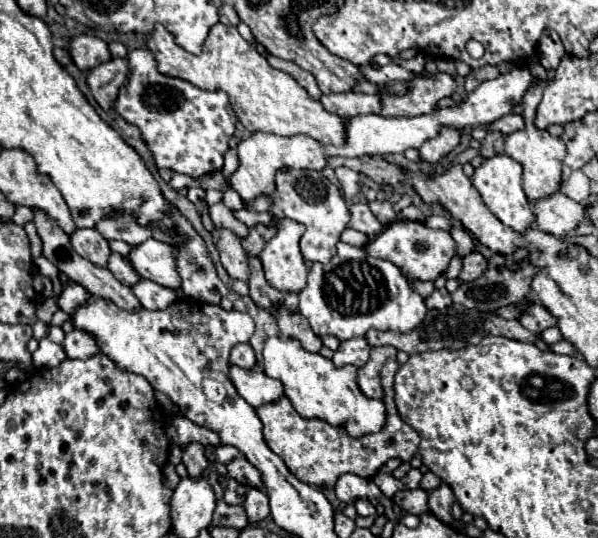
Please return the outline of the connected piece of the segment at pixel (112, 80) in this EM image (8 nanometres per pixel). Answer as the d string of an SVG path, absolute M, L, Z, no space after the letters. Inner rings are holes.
M111 58L109 62L103 62L101 66L89 70L87 84L91 88L93 98L103 110L113 106L119 88L127 80L127 72L129 72L127 58Z

